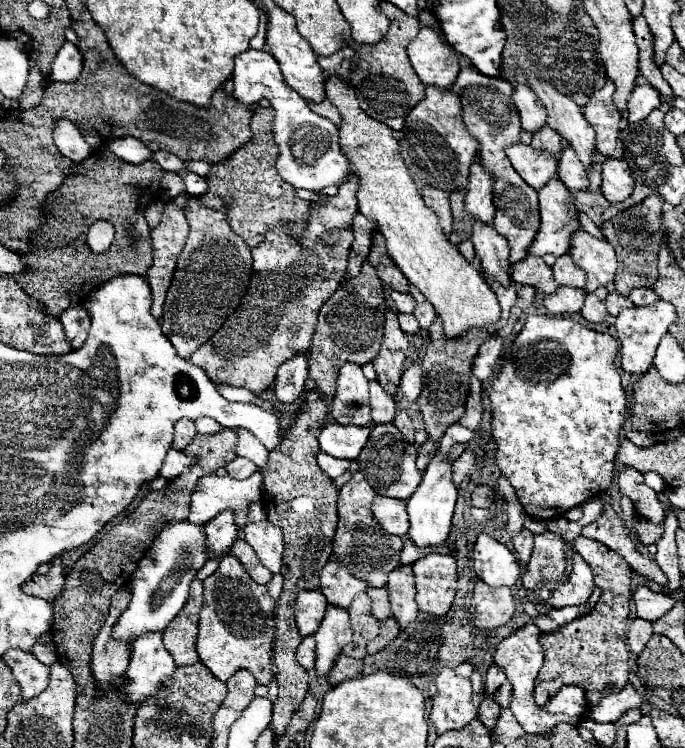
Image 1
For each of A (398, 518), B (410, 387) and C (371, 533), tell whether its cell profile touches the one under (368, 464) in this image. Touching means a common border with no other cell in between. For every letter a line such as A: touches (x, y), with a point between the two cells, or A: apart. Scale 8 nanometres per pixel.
A: touches (392, 497)
B: apart
C: touches (368, 482)

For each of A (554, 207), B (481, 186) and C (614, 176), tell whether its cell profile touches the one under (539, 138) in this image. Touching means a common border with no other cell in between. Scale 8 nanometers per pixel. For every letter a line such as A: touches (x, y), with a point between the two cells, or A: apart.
A: apart
B: apart
C: apart

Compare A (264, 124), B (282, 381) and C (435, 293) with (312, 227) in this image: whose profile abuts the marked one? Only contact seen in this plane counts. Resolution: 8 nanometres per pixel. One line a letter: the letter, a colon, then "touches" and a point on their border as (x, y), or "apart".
A: touches (286, 226)
B: touches (284, 363)
C: touches (358, 188)

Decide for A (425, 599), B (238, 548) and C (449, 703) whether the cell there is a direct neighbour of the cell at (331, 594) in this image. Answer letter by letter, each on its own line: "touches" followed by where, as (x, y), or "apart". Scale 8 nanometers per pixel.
A: apart
B: apart
C: apart

